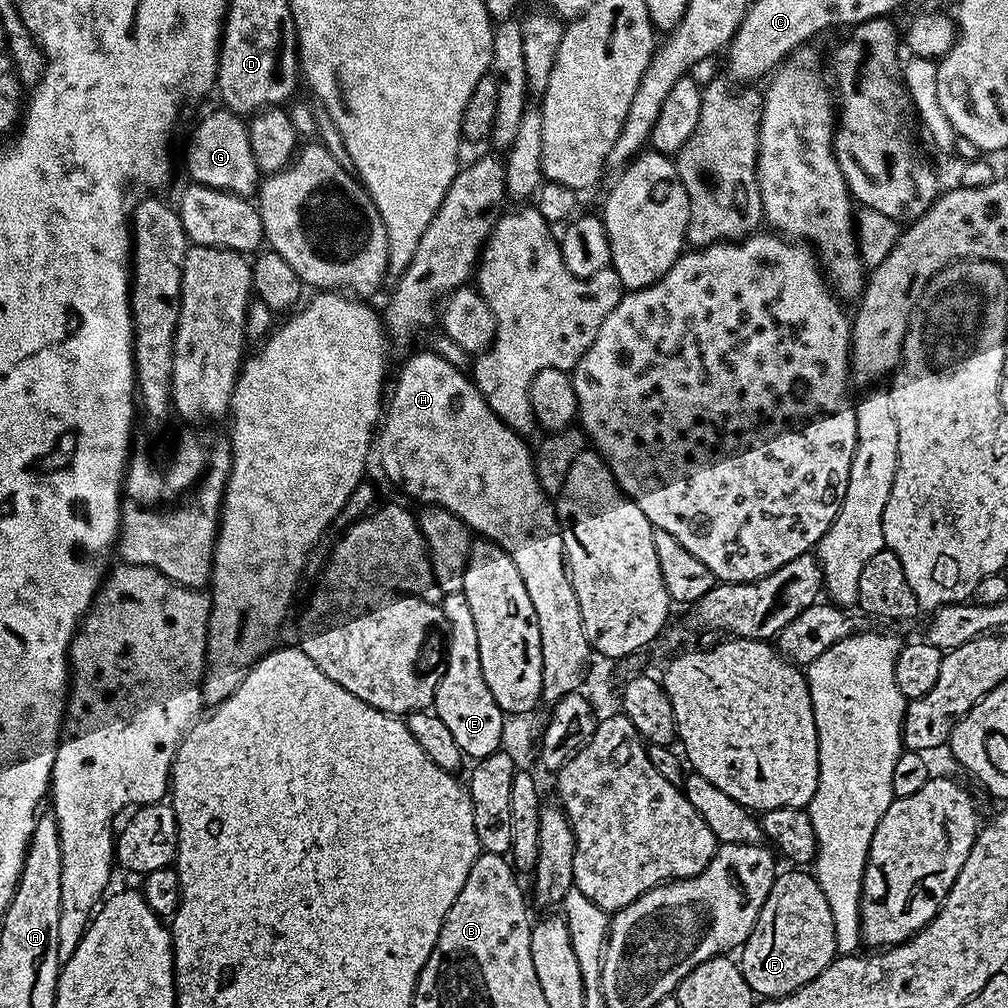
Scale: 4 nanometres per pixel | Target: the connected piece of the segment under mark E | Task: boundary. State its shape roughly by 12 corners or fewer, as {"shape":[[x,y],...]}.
{"shape":[[463,591],[445,595],[448,657],[434,711],[465,757],[501,751]]}

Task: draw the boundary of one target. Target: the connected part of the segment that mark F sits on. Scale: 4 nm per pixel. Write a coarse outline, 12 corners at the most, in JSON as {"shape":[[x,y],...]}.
{"shape":[[781,871],[738,963],[760,998],[835,960],[811,871]]}

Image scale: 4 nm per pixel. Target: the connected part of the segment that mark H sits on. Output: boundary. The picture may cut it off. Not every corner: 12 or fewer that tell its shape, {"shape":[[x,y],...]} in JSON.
{"shape":[[431,350],[378,428],[406,495],[504,536],[538,614],[540,699],[590,649],[521,433]]}

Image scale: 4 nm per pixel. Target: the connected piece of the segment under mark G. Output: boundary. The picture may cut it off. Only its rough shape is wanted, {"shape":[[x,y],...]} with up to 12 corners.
{"shape":[[218,106],[192,132],[193,183],[251,197],[261,183],[248,124]]}

